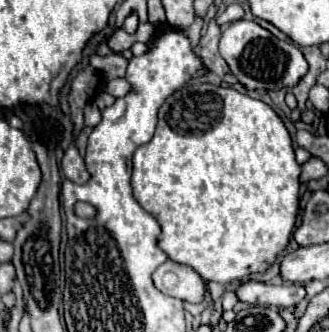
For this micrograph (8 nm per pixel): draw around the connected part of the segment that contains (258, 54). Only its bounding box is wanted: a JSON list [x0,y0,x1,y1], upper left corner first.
[220,20,308,90]

